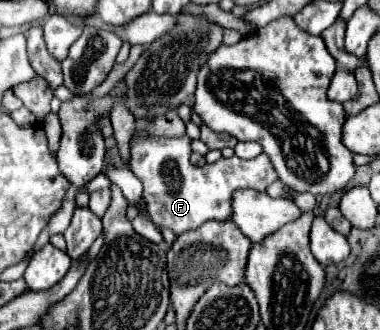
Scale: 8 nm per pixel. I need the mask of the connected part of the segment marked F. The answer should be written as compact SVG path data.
M188 136L138 138L132 140L130 144L132 150L130 168L134 176L140 182L144 182L144 202L148 214L158 228L168 228L176 236L188 230L196 230L208 220L232 220L232 196L236 190L250 188L256 192L266 192L266 188L278 180L278 174L264 152L252 160L232 156L220 158L214 164L192 166L191 141Z

